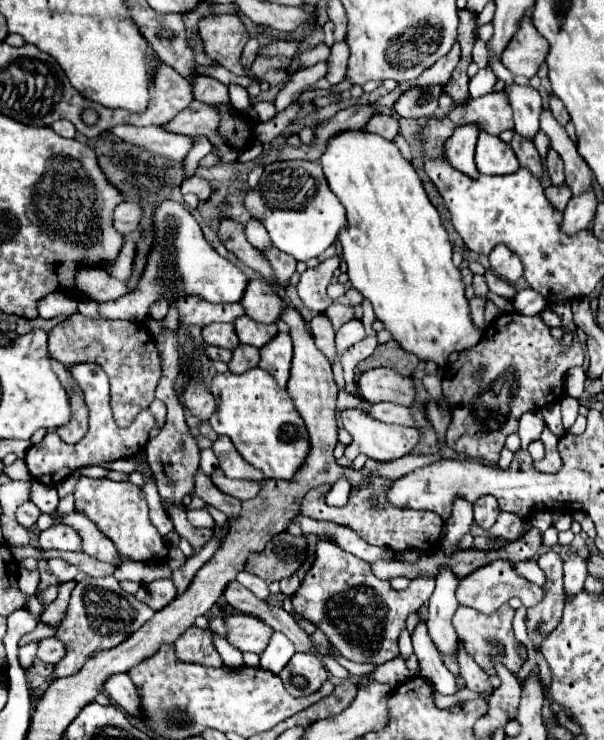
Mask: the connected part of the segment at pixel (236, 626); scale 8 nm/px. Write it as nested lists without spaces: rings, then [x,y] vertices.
[[[236,612],[228,620],[228,642],[242,652],[262,654],[268,646],[274,630],[268,628],[260,618],[244,612]]]

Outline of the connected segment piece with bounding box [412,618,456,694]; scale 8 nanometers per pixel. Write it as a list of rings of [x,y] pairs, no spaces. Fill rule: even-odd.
[[[422,618],[418,620],[412,632],[412,646],[414,646],[414,654],[422,668],[420,676],[428,680],[436,692],[454,694],[456,692],[454,674],[442,664],[440,652],[436,650],[436,646],[432,646],[432,638],[428,638],[428,626],[424,626]]]

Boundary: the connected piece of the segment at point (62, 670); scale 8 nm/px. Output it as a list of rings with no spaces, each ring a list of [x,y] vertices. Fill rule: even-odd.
[[[114,576],[80,580],[72,590],[68,610],[56,630],[56,638],[64,642],[66,654],[60,660],[60,664],[54,666],[54,676],[62,678],[78,672],[84,660],[92,652],[118,646],[128,636],[132,636],[140,626],[144,626],[152,616],[154,616],[154,610],[148,608],[144,602],[138,602],[134,594],[124,592]]]

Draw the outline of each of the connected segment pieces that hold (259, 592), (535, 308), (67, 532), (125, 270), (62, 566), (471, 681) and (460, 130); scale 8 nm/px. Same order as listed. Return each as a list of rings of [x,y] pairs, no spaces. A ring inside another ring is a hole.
[[[240,572],[238,576],[236,576],[236,580],[242,584],[242,586],[246,586],[256,598],[260,598],[260,600],[266,600],[268,596],[270,596],[270,590],[268,590],[268,584],[262,580],[262,578],[256,578],[254,574],[248,574],[248,572]]]
[[[532,288],[520,290],[520,292],[516,294],[516,298],[514,298],[514,308],[516,308],[516,312],[528,314],[528,316],[530,316],[530,314],[532,314],[532,316],[540,314],[546,306],[547,302],[542,298],[542,294],[538,294],[538,292]]]
[[[54,524],[40,534],[44,550],[80,550],[80,534],[64,524]]]
[[[126,242],[120,250],[120,254],[104,268],[106,272],[110,272],[114,278],[126,280],[130,276],[130,266],[134,260],[134,242]]]
[[[52,558],[52,560],[48,560],[48,564],[50,564],[50,570],[58,576],[60,582],[76,580],[76,576],[78,576],[78,568],[72,566],[70,562],[62,560],[62,558]]]
[[[460,642],[460,650],[458,650],[458,664],[460,664],[460,674],[466,680],[466,686],[474,692],[488,692],[492,690],[490,684],[490,676],[476,666],[476,662],[472,658],[468,658],[468,652],[464,650],[464,644]]]
[[[458,126],[452,132],[452,138],[448,138],[446,142],[446,154],[448,154],[450,164],[456,170],[468,174],[470,178],[480,176],[474,164],[474,146],[476,146],[478,132],[480,130],[476,130],[476,126]]]

